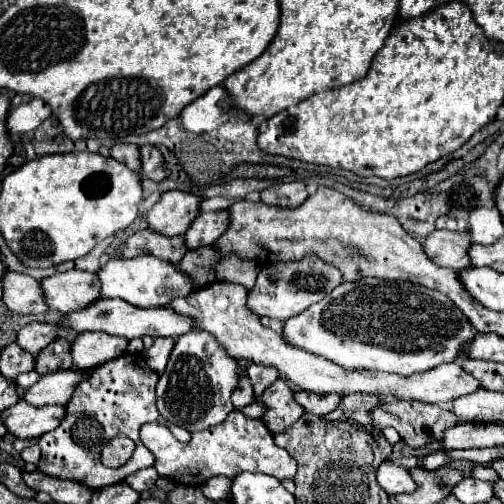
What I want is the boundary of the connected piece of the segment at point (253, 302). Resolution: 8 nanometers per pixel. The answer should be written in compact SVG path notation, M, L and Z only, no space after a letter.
M313 255L307 259L301 259L299 263L267 265L259 271L257 283L255 283L253 291L249 293L247 307L257 317L287 321L287 319L299 315L301 311L305 311L309 305L323 299L339 283L343 283L339 271L335 271L335 267L331 267L329 263L319 263L319 259L315 259Z

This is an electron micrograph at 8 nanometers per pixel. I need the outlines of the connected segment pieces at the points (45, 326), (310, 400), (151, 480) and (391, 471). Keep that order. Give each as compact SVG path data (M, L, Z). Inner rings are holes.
M29 323L29 325L25 325L19 331L15 343L23 351L27 351L31 355L37 355L43 347L47 347L55 339L55 333L57 333L55 325L49 325L49 323Z
M307 391L295 393L295 403L299 403L305 409L305 413L313 413L319 417L331 413L339 405L339 401L341 401L339 395L311 395ZM335 397L337 397L337 401L335 401Z
M149 467L149 469L141 469L141 471L133 473L133 475L129 475L129 477L125 479L125 483L127 483L129 487L133 487L135 491L143 493L143 491L147 491L147 489L151 489L151 487L155 485L157 477L159 477L157 471L155 471L153 467Z
M385 461L379 471L377 471L377 481L379 485L387 491L387 495L397 495L397 493L411 493L415 491L415 483L403 467Z

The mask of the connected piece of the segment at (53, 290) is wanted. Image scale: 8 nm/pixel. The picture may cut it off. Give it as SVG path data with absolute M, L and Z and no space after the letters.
M87 271L55 273L53 277L41 281L41 289L47 307L61 313L87 307L87 303L99 299L99 283L95 279L95 273Z

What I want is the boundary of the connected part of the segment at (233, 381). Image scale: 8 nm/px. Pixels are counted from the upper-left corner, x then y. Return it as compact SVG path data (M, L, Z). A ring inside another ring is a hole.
M189 331L181 335L169 355L169 363L157 383L157 409L163 419L175 423L189 433L219 425L231 411L231 393L237 387L239 363L223 355L223 347L203 335L203 331Z

